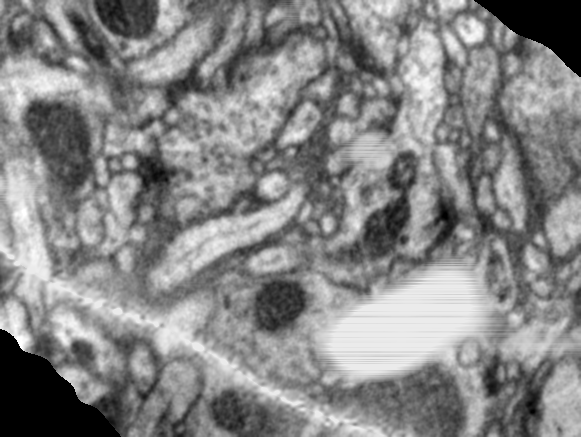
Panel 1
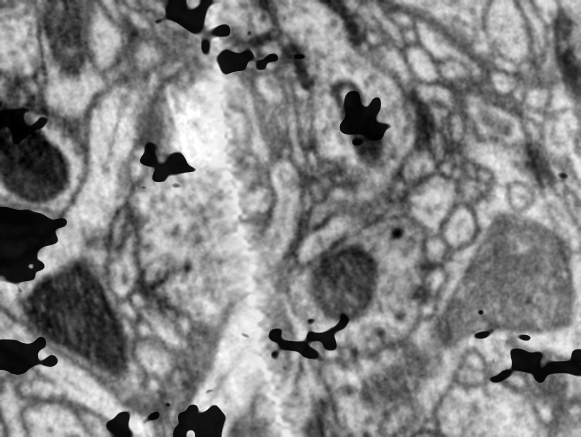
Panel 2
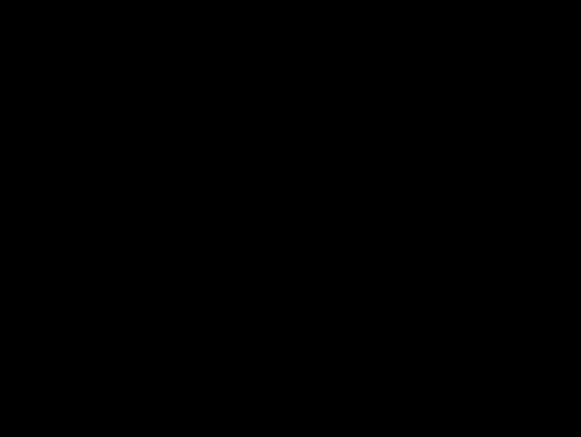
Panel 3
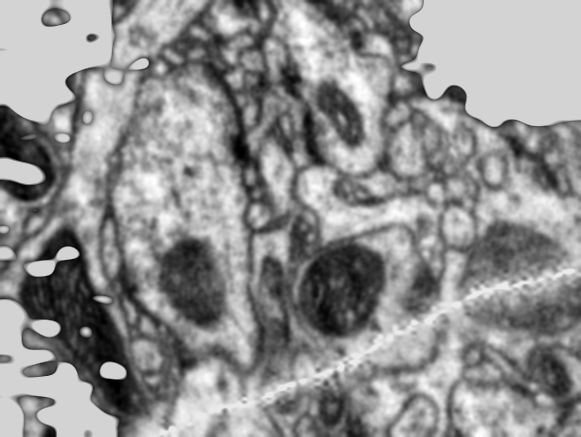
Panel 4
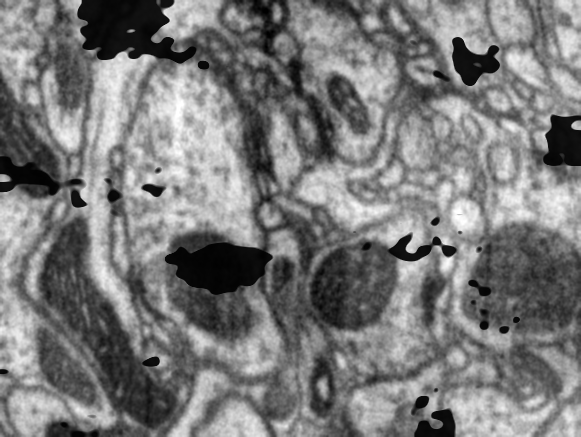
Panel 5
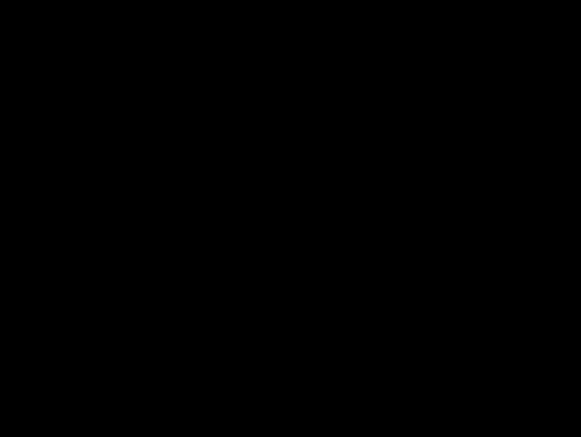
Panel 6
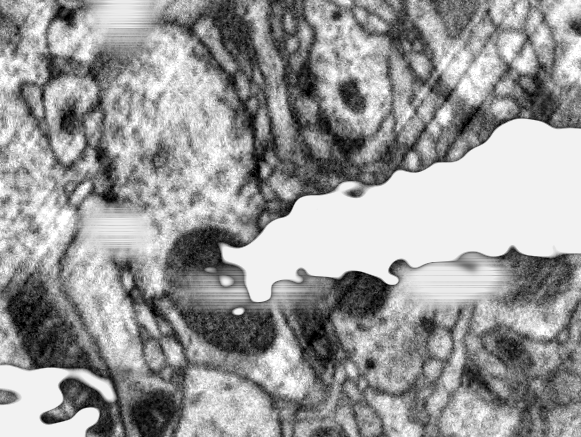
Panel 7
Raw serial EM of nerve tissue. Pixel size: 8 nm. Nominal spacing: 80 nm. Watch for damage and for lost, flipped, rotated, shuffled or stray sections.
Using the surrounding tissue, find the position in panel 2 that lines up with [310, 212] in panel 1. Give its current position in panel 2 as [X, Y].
[306, 194]

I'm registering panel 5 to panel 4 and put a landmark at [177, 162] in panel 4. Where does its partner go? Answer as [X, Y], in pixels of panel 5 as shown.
[186, 159]

